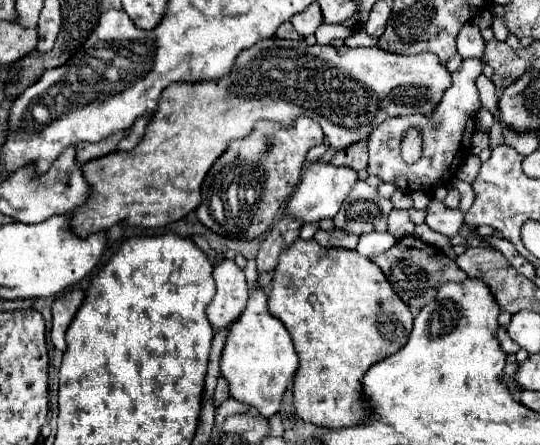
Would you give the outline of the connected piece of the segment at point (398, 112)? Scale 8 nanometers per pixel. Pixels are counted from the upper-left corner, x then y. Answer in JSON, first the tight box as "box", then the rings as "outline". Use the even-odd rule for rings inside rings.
{"box":[69,38,451,238],"outline":[[[277,38],[259,40],[237,56],[229,76],[195,84],[177,82],[167,86],[161,94],[155,114],[149,118],[143,140],[133,150],[115,150],[107,156],[81,164],[83,176],[91,186],[91,196],[87,204],[69,214],[69,226],[75,236],[87,238],[99,230],[109,230],[119,222],[123,226],[161,228],[185,218],[199,206],[201,184],[215,158],[227,148],[231,140],[247,136],[257,120],[273,120],[289,126],[295,118],[309,116],[319,122],[327,142],[335,150],[343,150],[359,140],[367,140],[371,130],[389,116],[431,116],[449,86],[451,72],[447,72],[447,66],[441,64],[439,58],[431,52],[401,56],[381,48],[333,48],[321,44],[309,46],[303,40],[295,42]],[[233,86],[237,86],[241,92],[233,92]]]}

